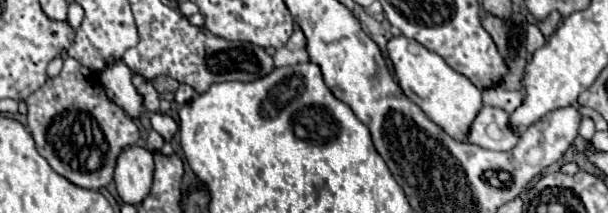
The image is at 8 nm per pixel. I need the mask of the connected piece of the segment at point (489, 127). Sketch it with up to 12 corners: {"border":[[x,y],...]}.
{"border":[[483,105],[467,143],[493,151],[513,149],[519,135],[505,125],[509,113]]}

